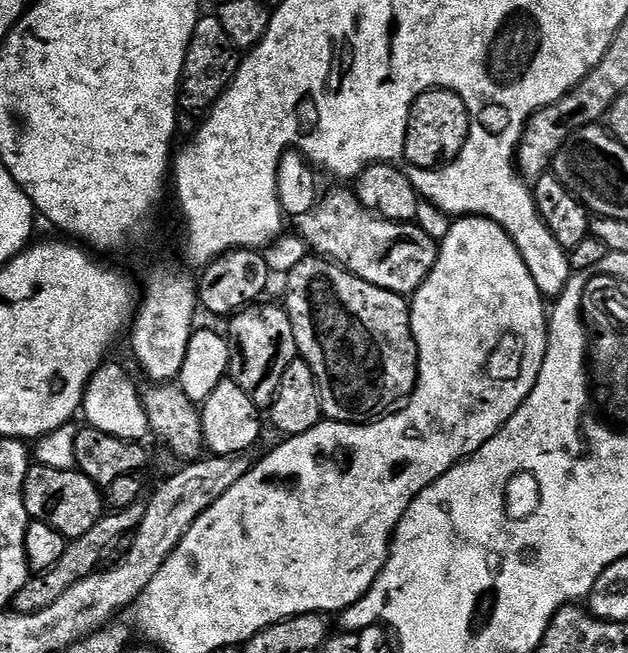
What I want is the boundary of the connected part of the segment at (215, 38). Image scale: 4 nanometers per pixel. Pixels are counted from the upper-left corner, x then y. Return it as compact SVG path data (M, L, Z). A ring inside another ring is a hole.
M201 15L200 21L194 26L194 34L190 38L190 46L186 50L186 58L182 66L178 93L179 107L183 111L185 108L188 112L207 113L236 77L240 61L238 49L232 45L230 38L226 38L226 30L222 30L219 15Z

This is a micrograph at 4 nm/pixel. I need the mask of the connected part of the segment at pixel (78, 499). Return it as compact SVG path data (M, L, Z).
M37 463L29 467L24 483L24 505L32 520L54 526L68 541L86 534L106 512L106 500L101 489L86 474L78 470L52 469Z

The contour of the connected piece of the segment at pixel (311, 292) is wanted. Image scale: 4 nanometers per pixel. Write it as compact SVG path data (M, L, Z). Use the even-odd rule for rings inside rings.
M315 254L309 257L309 260L298 261L289 270L282 299L294 330L299 359L305 360L310 370L314 370L320 405L327 419L336 420L339 424L371 422L407 401L416 388L418 346L412 333L409 301L396 292L382 290L358 278L330 260Z

